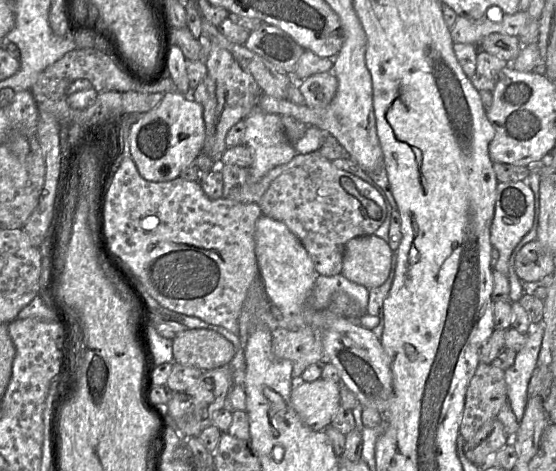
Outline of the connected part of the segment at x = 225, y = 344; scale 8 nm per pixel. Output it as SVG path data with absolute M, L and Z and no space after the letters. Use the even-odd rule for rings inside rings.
M186 329L173 340L174 362L202 371L228 365L234 354L234 345L209 329Z

